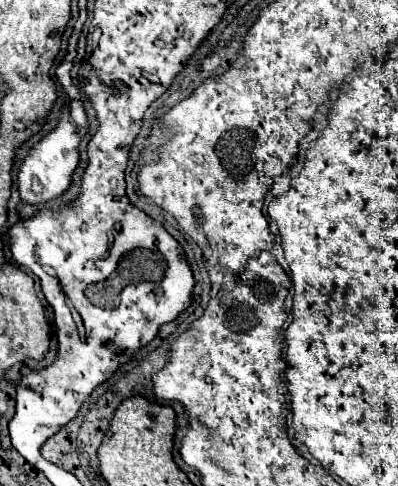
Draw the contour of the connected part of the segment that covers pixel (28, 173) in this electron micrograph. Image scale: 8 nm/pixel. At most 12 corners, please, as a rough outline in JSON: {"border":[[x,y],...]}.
{"border":[[72,62],[56,70],[70,112],[20,166],[20,198],[42,204],[62,196],[80,164],[88,116]]}

